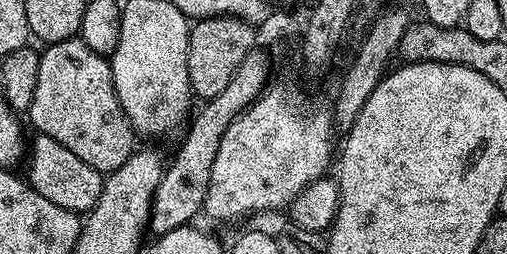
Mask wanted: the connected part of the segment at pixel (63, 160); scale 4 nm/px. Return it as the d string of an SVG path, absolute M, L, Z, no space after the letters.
M34 133L27 146L27 162L29 158L29 174L27 181L39 196L51 200L51 204L59 204L59 208L67 208L75 212L78 216L88 215L93 209L93 205L99 200L99 192L103 188L105 179L101 171L91 168L91 164L86 164L75 156L68 148L63 148L51 136Z

